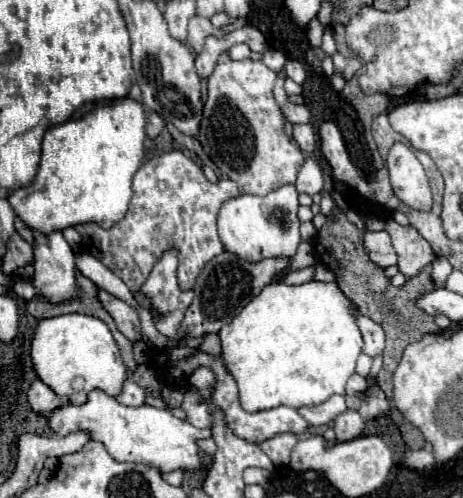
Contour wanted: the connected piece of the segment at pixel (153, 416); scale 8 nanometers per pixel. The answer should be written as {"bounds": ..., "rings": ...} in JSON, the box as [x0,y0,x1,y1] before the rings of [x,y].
{"bounds":[48,390,212,472],"rings":[[[92,390],[88,394],[88,402],[82,406],[62,406],[48,416],[48,424],[56,436],[64,436],[76,430],[88,430],[92,440],[104,442],[106,450],[118,462],[138,462],[146,466],[154,466],[160,472],[174,470],[190,470],[196,472],[202,466],[198,440],[212,437],[210,428],[196,428],[186,420],[172,416],[166,408],[158,410],[154,406],[138,406],[130,408],[120,404],[116,398],[104,394],[102,390]]]}

